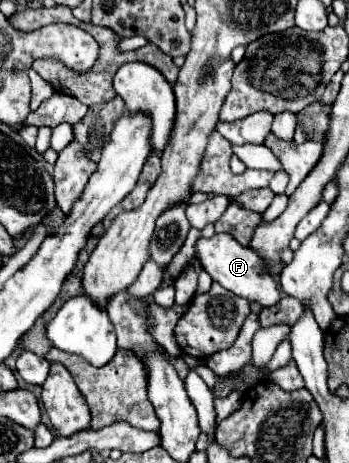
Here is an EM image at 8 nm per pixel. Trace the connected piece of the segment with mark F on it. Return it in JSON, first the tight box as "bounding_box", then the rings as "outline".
{"bounding_box":[197,233,281,307],"outline":[[[217,233],[211,239],[197,241],[197,257],[203,269],[213,277],[213,281],[221,283],[237,297],[245,297],[251,303],[259,303],[261,307],[273,307],[281,299],[281,291],[277,289],[277,279],[273,277],[269,265],[251,249],[239,245],[231,235]]]}

